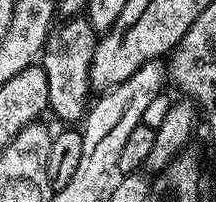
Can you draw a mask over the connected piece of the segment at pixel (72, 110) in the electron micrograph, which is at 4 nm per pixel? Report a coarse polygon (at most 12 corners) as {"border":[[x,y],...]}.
{"border":[[84,16],[59,21],[40,64],[48,110],[81,123],[91,105],[99,35]]}

